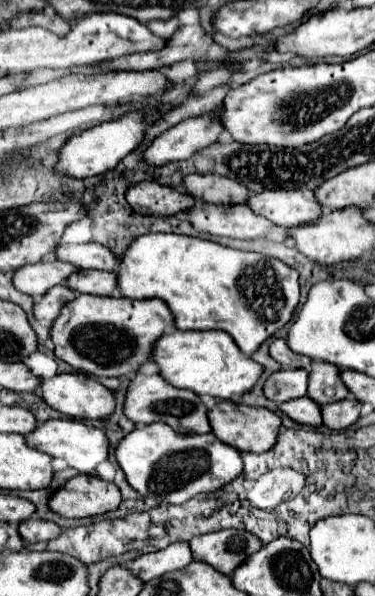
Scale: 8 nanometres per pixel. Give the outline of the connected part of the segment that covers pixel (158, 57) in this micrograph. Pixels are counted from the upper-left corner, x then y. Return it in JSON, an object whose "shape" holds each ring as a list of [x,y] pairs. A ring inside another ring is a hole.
{"shape":[[[181,25],[165,43],[161,51],[149,53],[133,53],[125,57],[117,57],[113,61],[103,61],[97,67],[101,69],[159,69],[173,65],[183,59],[199,59],[209,57],[213,61],[225,59],[231,51],[217,45],[211,35],[207,35],[199,25]]]}

